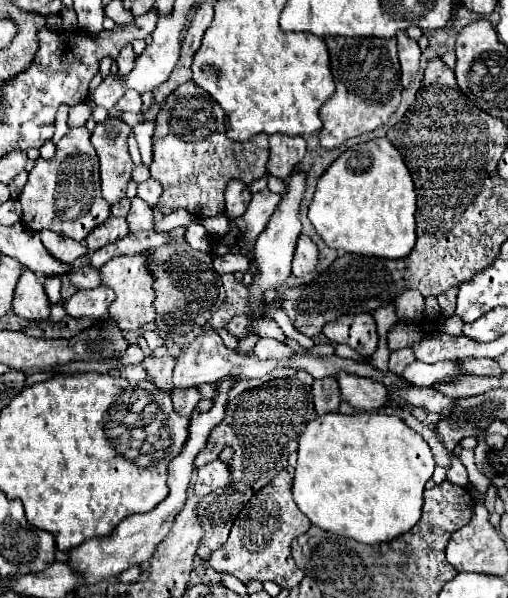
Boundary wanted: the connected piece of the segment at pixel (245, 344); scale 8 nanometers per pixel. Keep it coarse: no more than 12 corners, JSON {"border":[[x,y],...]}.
{"border":[[247,331],[245,337],[237,337],[233,351],[239,355],[253,355],[259,335]]}

